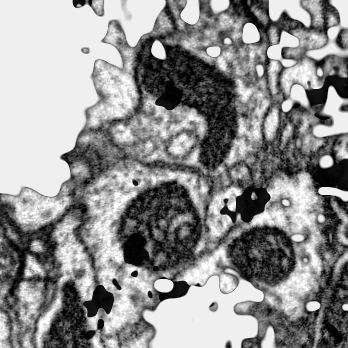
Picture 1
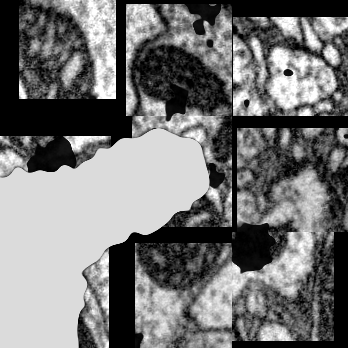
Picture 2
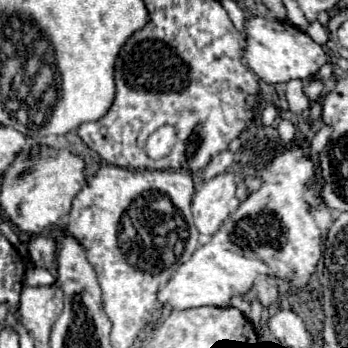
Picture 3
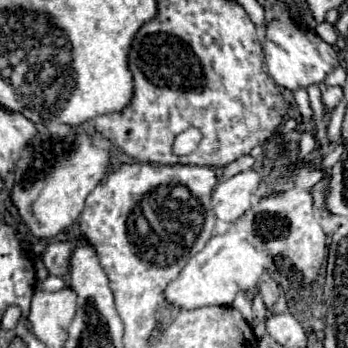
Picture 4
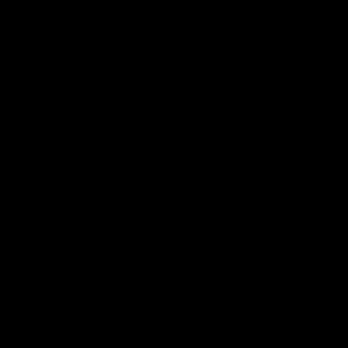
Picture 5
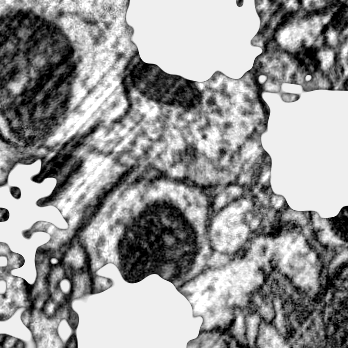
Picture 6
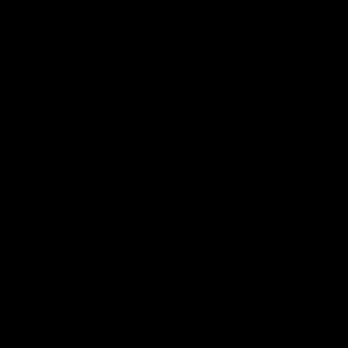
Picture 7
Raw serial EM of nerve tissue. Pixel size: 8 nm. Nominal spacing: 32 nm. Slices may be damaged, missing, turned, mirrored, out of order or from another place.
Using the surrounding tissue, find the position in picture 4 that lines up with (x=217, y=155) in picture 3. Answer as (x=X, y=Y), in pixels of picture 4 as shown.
(x=241, y=157)

